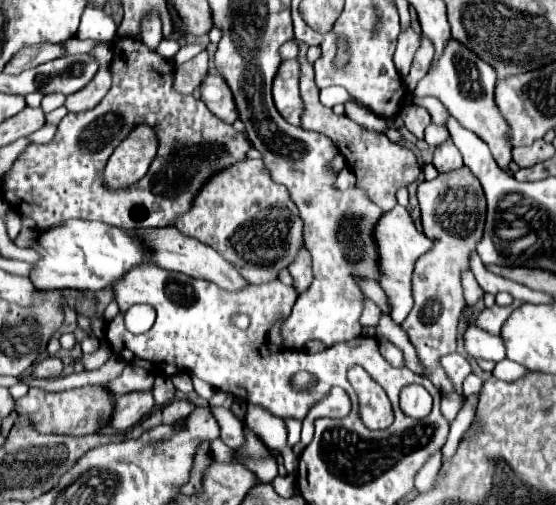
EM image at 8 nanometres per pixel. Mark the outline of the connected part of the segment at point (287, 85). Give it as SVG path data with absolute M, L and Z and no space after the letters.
M296 59L280 63L278 73L274 77L272 95L274 95L276 109L282 117L288 115L290 103L302 103L300 91L298 91L298 77L300 77L300 69L298 69Z

